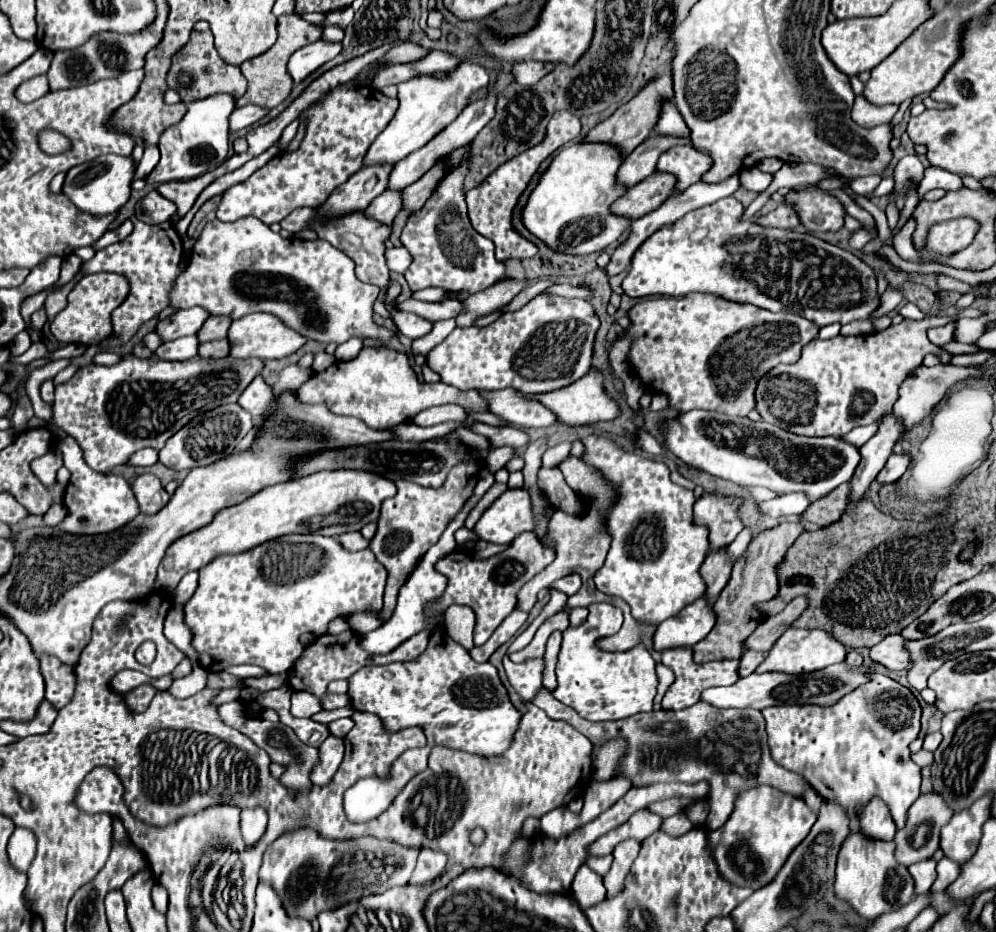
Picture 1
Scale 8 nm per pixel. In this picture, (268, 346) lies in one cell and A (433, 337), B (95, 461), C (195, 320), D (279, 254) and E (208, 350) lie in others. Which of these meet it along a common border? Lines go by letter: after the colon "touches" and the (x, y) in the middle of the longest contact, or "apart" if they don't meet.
A: apart
B: touches (246, 357)
C: apart
D: touches (279, 319)
E: touches (229, 345)

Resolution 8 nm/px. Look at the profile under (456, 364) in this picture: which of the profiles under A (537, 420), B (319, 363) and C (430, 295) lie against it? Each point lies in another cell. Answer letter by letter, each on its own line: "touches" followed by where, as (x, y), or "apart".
A: touches (503, 388)
B: apart
C: apart

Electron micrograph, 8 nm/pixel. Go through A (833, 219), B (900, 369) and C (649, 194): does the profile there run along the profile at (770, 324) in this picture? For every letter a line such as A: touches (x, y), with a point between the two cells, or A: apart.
A: apart
B: touches (777, 366)
C: apart

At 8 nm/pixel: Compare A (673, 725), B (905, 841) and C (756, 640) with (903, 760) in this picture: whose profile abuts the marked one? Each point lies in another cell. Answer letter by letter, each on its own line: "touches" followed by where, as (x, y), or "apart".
A: touches (774, 759)
B: touches (907, 812)
C: apart

